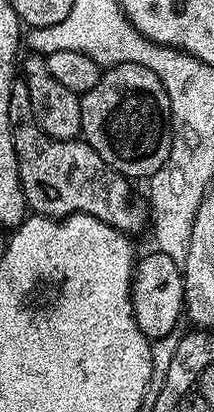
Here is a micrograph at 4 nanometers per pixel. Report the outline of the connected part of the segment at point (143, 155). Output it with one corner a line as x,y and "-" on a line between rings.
118,63
109,66
103,72
98,81
98,85
94,85
94,89
90,89
85,95
80,96
80,108
82,109
82,125
80,126
80,135
85,143
91,145
94,153
98,153
98,157
102,157
102,161
106,161
106,165
110,165
118,173
122,173
130,181
147,180
158,169
162,169
162,165
166,161
166,157
170,157
170,141
172,140
172,114
170,113
170,97
166,97
166,89
162,85
162,81
158,81
158,77
154,73
150,73
150,69
146,69
146,65
141,63

